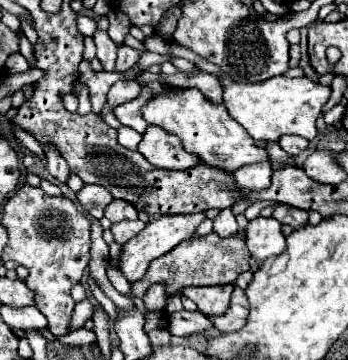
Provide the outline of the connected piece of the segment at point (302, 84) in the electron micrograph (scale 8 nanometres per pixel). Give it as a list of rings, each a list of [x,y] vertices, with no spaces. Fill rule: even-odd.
[[[159,35],[147,37],[143,42],[147,46],[149,52],[157,52],[157,54],[173,54],[173,56],[181,56],[187,58],[189,62],[193,62],[199,72],[203,74],[213,74],[221,80],[223,86],[223,104],[229,110],[229,116],[235,118],[253,140],[273,140],[277,142],[283,134],[297,134],[303,136],[305,140],[313,140],[317,136],[317,126],[315,120],[321,114],[321,106],[327,102],[331,88],[329,86],[321,86],[319,82],[313,82],[309,78],[287,78],[287,76],[273,76],[265,82],[257,82],[257,84],[249,84],[249,82],[235,82],[229,78],[229,74],[225,74],[217,64],[209,64],[209,60],[205,58],[197,58],[197,54],[193,54],[187,48],[181,48],[179,44],[167,44]]]

